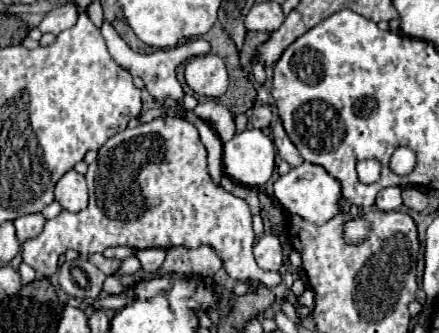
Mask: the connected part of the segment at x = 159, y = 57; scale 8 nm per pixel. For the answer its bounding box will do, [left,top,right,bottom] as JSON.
[102,21,210,101]

